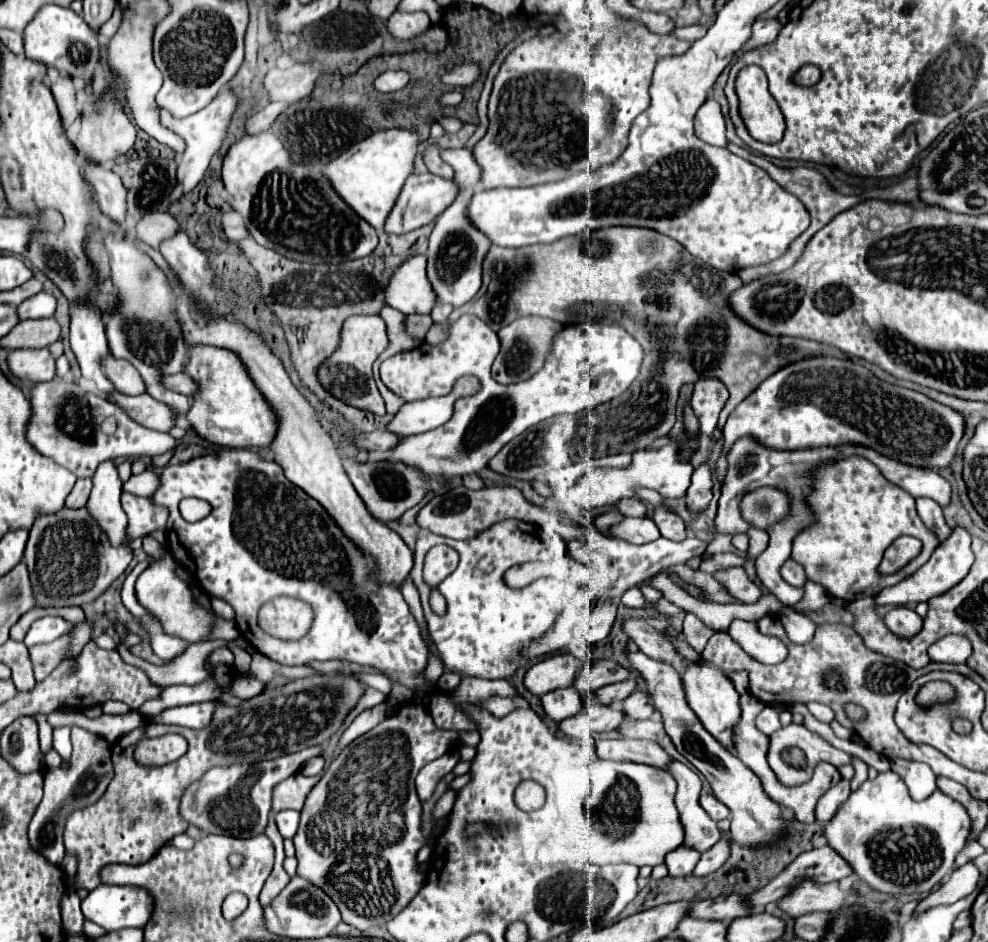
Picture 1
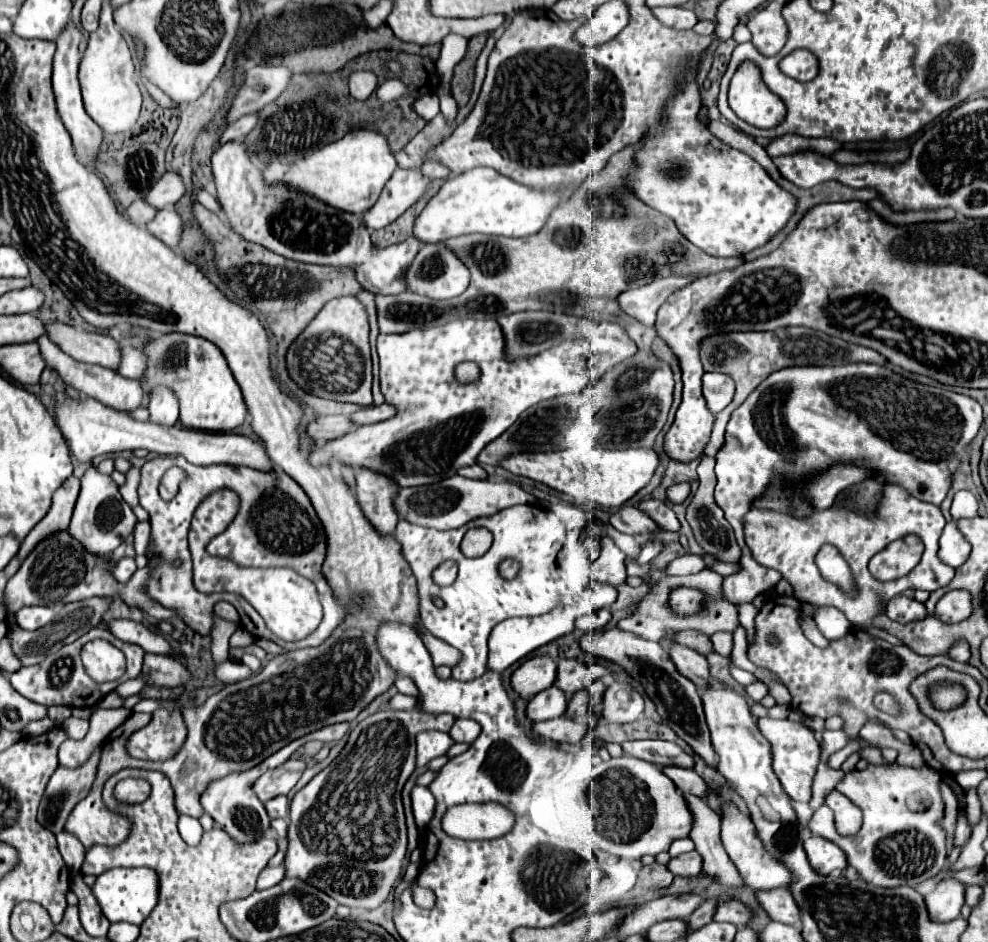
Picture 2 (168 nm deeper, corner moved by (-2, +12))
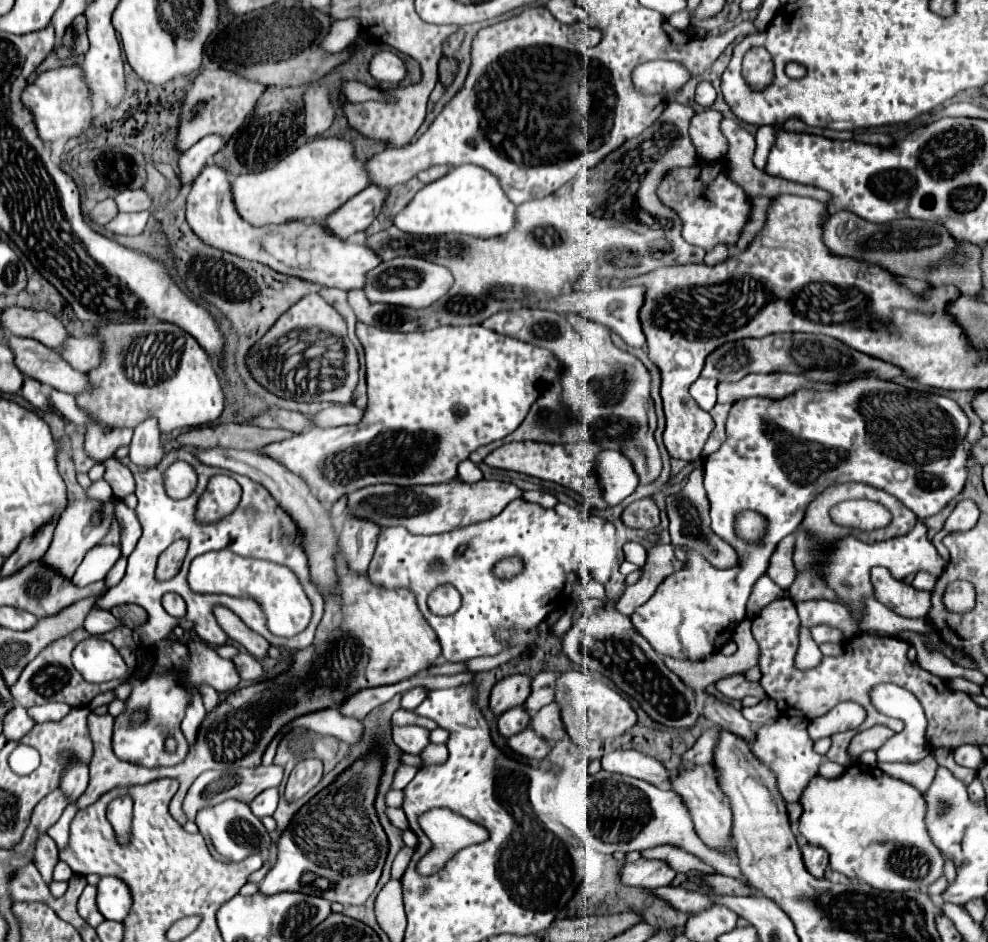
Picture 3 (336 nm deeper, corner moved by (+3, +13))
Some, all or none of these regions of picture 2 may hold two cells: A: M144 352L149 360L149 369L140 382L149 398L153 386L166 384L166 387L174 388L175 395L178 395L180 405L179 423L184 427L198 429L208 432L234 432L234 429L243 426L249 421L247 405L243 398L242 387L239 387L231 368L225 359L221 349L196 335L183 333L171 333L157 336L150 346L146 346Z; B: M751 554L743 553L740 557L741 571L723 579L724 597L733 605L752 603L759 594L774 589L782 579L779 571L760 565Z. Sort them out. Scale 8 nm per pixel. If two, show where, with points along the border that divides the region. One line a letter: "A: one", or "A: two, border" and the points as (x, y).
A: one
B: one

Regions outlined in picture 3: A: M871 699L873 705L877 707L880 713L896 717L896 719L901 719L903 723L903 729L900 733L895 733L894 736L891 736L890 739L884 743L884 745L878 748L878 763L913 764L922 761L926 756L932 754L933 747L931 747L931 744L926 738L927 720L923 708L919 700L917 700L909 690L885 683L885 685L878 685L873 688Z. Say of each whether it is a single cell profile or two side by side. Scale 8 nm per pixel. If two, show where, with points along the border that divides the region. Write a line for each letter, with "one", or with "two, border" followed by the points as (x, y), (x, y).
A: one

